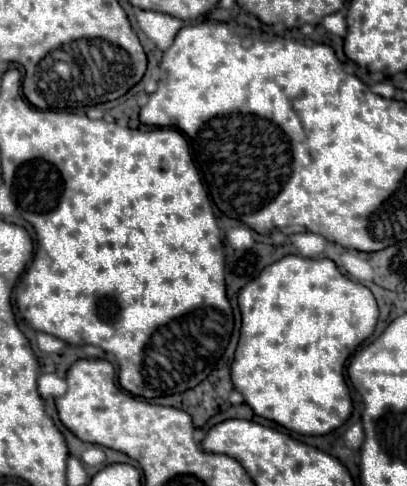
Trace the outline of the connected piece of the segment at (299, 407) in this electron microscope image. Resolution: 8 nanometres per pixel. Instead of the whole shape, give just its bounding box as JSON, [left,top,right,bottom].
[231,254,379,436]

